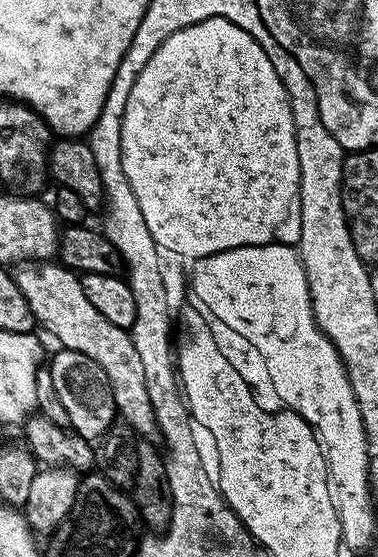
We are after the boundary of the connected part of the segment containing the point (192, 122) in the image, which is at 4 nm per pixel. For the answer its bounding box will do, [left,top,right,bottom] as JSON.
[120,18,300,260]

